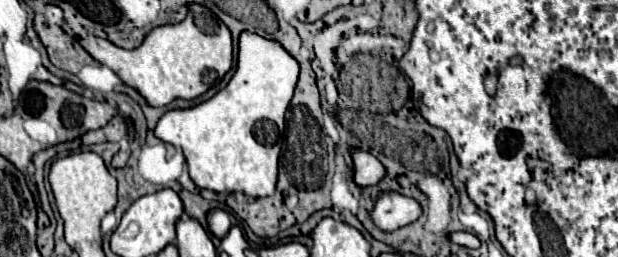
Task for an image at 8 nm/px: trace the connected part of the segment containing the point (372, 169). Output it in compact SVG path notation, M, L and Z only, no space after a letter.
M354 152L354 180L356 184L376 184L384 174L384 166L372 156L372 154L366 154L366 152Z

